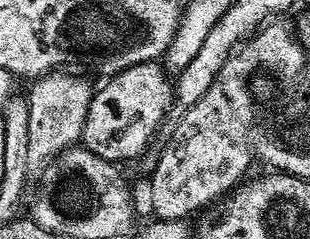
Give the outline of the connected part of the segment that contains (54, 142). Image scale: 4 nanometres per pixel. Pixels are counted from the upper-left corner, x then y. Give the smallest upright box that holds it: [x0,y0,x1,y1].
[28,72,96,167]

